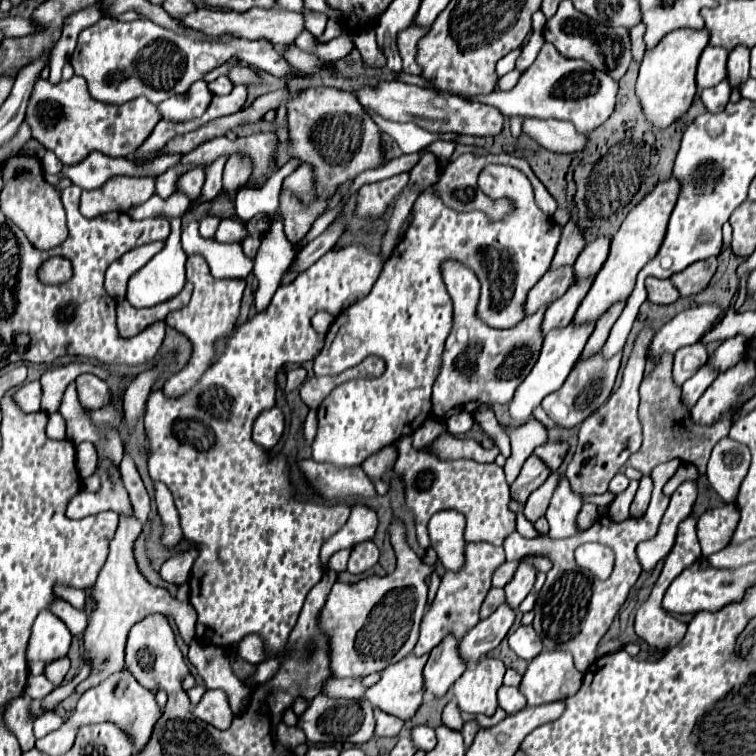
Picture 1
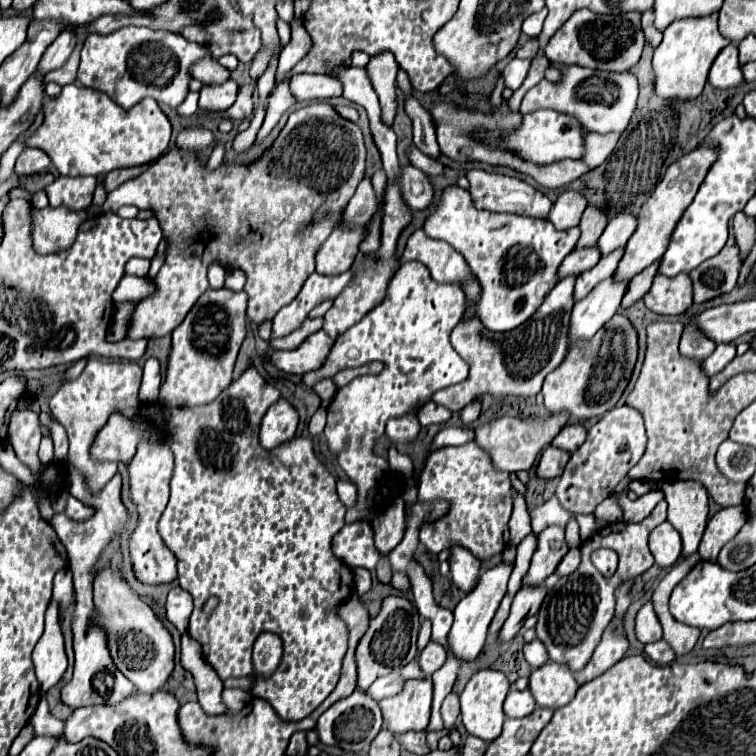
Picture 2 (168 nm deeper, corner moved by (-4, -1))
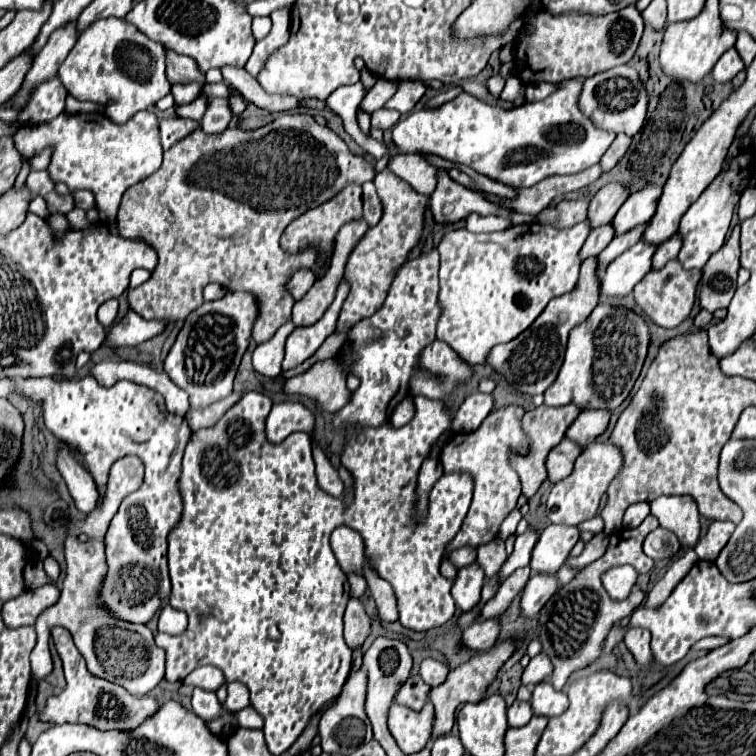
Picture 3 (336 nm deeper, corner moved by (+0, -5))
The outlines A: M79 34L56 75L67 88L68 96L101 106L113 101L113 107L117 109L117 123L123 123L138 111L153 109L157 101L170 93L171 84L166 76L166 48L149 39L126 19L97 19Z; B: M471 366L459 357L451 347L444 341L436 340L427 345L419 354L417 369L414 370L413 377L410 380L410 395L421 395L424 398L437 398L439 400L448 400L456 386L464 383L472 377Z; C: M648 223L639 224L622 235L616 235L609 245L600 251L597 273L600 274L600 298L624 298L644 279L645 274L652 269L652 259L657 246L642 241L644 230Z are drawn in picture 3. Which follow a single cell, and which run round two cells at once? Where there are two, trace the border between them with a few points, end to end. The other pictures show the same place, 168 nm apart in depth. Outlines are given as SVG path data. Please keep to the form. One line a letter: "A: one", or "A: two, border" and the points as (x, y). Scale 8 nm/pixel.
A: one
B: one
C: two, border (641, 241), (639, 240), (619, 254), (601, 275)

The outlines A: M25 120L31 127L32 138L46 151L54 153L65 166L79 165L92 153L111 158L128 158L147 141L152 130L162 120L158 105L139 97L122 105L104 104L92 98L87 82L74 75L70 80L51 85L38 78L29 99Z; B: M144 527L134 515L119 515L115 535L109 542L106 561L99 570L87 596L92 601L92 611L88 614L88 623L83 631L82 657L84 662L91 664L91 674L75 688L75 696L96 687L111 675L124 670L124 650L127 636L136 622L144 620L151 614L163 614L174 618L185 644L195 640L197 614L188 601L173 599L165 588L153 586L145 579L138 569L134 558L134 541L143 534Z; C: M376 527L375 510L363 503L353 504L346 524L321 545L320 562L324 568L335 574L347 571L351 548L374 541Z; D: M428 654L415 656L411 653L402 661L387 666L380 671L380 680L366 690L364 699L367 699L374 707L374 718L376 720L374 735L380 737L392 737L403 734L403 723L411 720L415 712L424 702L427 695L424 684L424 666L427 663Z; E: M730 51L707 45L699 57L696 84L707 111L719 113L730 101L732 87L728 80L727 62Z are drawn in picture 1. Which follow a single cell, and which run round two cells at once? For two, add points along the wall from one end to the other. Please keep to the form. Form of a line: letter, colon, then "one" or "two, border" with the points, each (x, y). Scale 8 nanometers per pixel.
A: one
B: one
C: two, border (350, 549), (338, 550), (327, 561), (325, 568)
D: two, border (374, 709), (378, 708), (382, 712), (394, 715), (403, 721)
E: two, border (727, 79), (722, 79), (711, 87), (699, 89)

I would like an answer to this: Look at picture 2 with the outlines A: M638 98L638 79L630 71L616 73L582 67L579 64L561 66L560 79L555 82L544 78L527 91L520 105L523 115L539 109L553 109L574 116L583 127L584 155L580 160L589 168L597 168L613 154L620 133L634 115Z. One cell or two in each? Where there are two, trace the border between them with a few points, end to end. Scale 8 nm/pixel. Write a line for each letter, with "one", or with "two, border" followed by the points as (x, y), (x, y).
A: two, border (583, 130), (602, 133), (615, 131), (619, 133)

